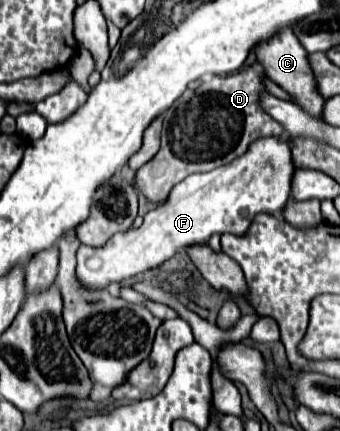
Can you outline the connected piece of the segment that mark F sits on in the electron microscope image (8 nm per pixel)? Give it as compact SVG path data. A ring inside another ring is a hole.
M269 137L251 143L251 149L243 157L237 157L235 161L209 173L193 173L185 177L179 185L175 185L167 203L145 215L141 227L117 233L103 247L81 245L77 251L77 281L89 291L107 289L113 281L123 283L139 273L159 267L181 249L205 245L211 235L231 233L243 237L255 215L283 215L291 191L291 173L293 165L289 141Z

